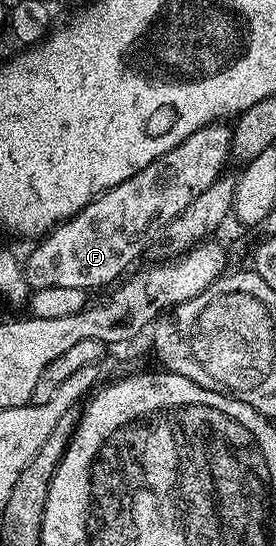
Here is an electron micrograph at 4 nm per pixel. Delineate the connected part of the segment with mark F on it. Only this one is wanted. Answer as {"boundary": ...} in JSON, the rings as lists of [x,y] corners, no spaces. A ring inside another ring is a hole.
{"boundary":[[[215,124],[192,132],[188,140],[164,152],[164,156],[148,164],[148,168],[136,171],[111,190],[102,191],[79,214],[59,222],[39,241],[42,243],[27,258],[25,256],[27,284],[34,290],[55,286],[82,288],[89,292],[96,292],[101,286],[113,287],[127,273],[125,270],[138,254],[134,241],[157,218],[163,224],[178,216],[196,196],[219,181],[218,173],[230,158],[232,137],[231,131],[224,127]]]}

